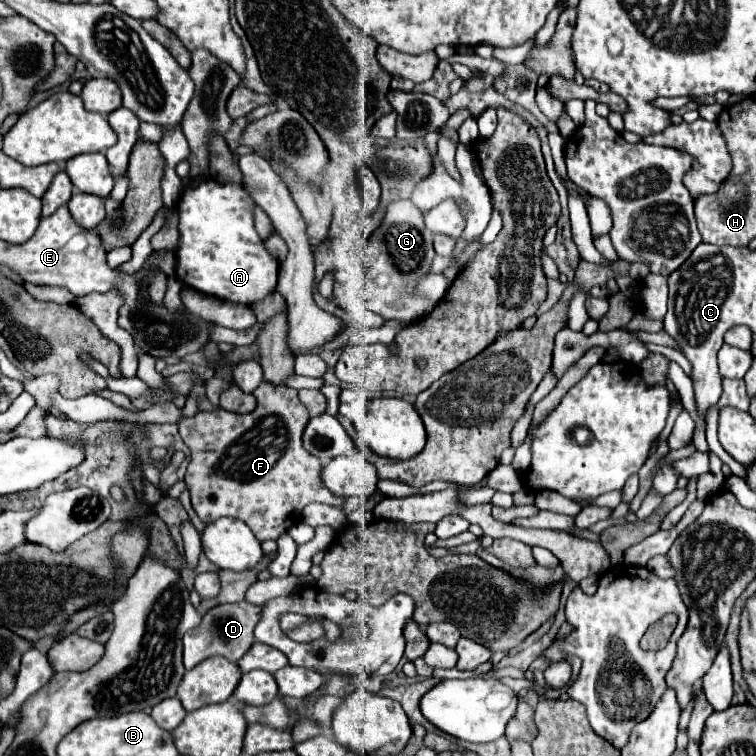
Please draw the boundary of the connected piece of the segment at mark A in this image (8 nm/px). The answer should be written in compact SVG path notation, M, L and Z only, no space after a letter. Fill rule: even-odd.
M206 178L196 186L188 186L188 190L182 192L182 198L176 204L180 218L180 238L176 246L176 278L202 294L246 306L260 302L268 294L272 294L278 282L278 260L266 250L262 238L254 228L254 208L256 204L240 184L214 182L212 178Z

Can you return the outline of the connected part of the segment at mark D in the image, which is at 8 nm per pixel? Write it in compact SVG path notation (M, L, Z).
M246 600L236 602L236 604L220 604L210 608L204 616L202 622L184 634L184 666L186 670L192 670L196 664L210 656L224 656L230 662L238 662L242 654L254 644L254 626L258 624L260 618L260 606L248 604Z

